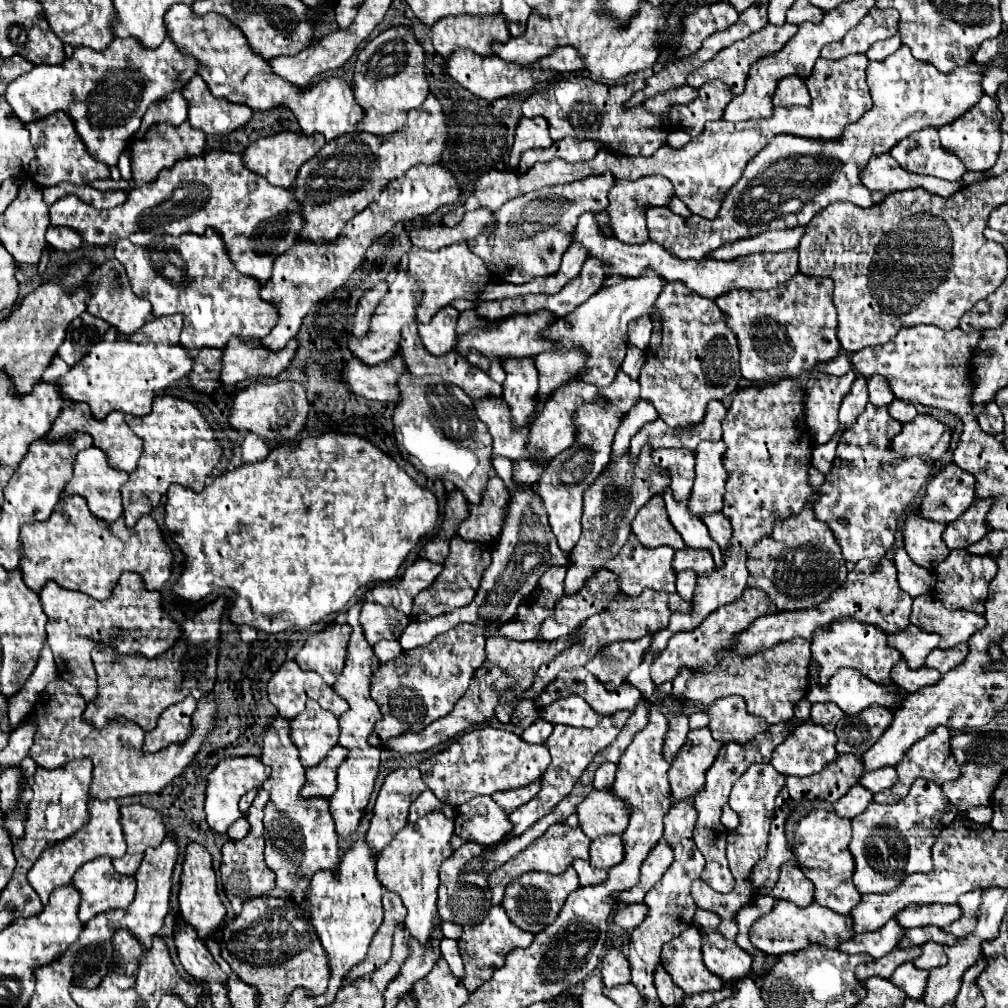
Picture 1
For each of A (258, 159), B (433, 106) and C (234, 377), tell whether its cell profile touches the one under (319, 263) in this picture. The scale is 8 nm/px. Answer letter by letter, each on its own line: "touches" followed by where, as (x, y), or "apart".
A: apart
B: touches (369, 204)
C: touches (278, 349)

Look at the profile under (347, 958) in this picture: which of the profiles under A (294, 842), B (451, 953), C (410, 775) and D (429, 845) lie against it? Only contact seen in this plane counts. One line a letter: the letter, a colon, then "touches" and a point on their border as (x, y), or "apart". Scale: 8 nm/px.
A: touches (314, 875)
B: apart
C: touches (370, 846)
D: touches (376, 875)

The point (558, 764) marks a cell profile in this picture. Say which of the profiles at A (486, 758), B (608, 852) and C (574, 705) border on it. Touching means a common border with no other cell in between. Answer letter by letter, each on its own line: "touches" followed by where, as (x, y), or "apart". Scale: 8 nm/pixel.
A: touches (550, 759)
B: apart
C: touches (579, 727)

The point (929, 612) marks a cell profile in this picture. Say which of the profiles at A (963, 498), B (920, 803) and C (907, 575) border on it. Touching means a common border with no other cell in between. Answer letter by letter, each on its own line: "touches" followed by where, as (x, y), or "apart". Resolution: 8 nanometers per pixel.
A: apart
B: apart
C: touches (922, 594)

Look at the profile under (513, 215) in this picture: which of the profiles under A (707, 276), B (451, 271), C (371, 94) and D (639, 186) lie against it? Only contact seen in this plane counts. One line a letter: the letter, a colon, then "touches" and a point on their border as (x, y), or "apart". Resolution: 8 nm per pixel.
A: touches (578, 220)
B: touches (480, 258)
C: apart
D: touches (608, 195)

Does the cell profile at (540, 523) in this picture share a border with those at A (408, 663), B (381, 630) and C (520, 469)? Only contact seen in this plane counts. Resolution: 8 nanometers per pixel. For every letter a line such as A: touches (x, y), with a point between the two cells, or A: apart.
A: touches (447, 631)
B: touches (404, 629)
C: touches (514, 479)

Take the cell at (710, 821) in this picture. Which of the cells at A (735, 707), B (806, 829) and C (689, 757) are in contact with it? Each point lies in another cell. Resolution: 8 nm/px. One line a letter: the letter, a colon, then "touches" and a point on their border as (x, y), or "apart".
A: touches (740, 743)
B: apart
C: touches (706, 771)

